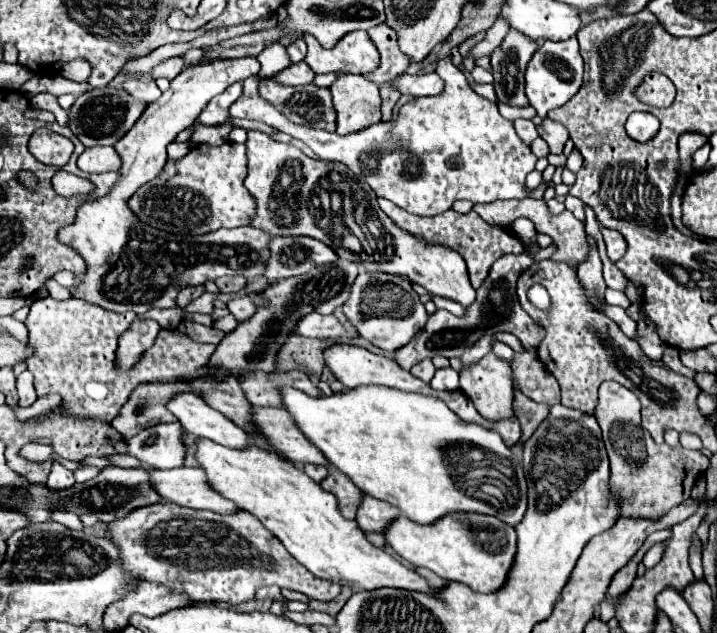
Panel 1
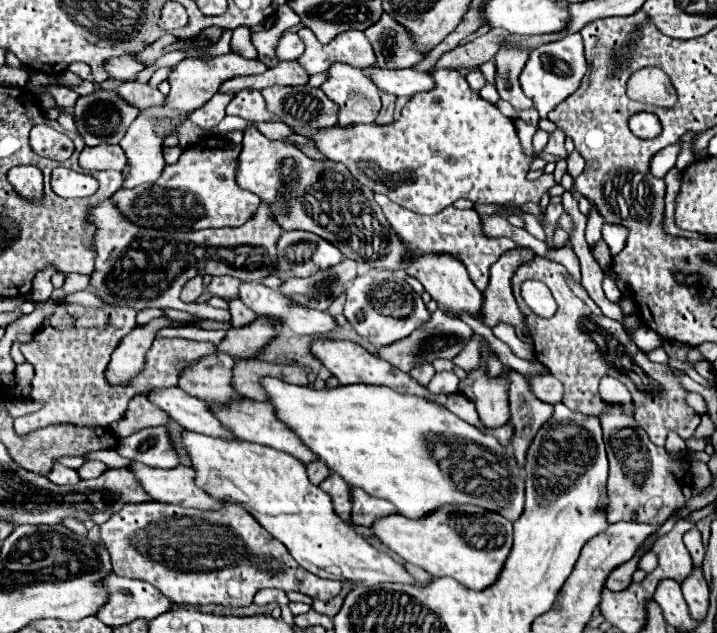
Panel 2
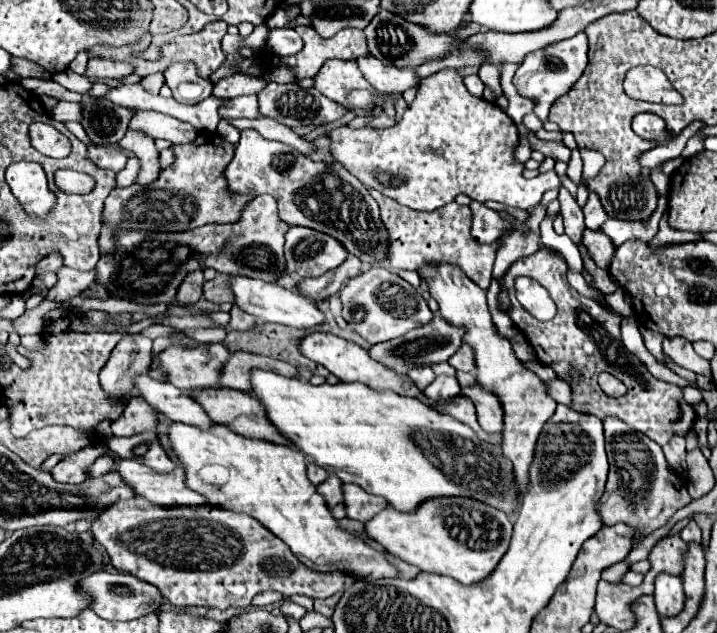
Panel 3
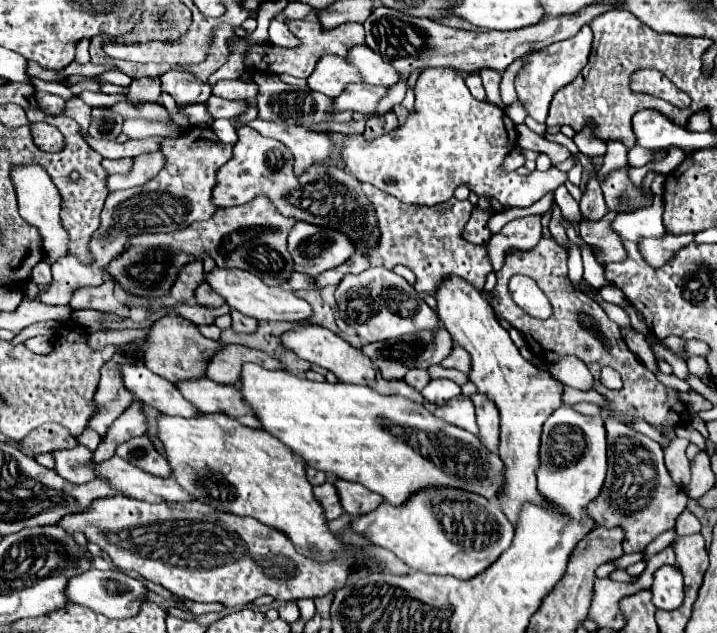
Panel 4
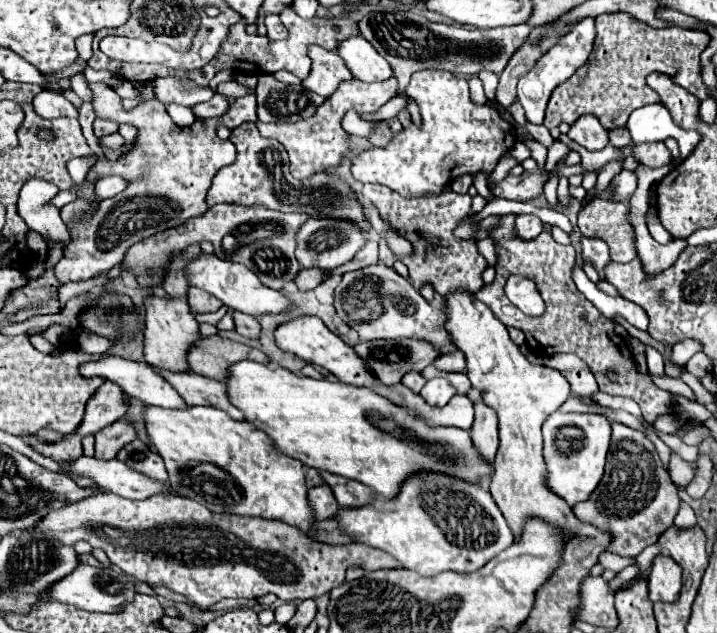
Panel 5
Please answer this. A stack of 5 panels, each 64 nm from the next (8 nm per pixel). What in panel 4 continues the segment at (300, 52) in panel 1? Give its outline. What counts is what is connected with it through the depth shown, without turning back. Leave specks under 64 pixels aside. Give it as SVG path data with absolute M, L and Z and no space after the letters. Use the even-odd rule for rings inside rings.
M272 20L270 22L270 42L276 44L276 46L288 46L288 48L298 44L298 40L288 30L288 26L282 24L282 22L278 22L278 20Z

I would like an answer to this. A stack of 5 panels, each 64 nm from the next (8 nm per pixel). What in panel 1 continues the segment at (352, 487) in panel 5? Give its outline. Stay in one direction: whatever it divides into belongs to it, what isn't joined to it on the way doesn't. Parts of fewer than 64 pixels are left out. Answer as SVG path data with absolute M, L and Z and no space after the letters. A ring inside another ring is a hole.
M364 494L364 500L356 512L356 522L364 532L382 532L386 524L398 516L400 510L396 506Z

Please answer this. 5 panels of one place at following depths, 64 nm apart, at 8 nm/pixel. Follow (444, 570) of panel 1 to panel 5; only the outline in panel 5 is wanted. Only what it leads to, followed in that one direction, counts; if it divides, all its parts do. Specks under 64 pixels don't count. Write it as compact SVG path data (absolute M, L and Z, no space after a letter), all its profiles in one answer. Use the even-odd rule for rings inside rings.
M416 472L404 482L404 486L400 486L396 498L386 500L376 496L376 500L364 508L340 508L334 520L338 522L338 528L354 542L364 542L372 548L388 552L404 568L418 572L420 576L434 576L444 570L474 572L514 542L498 504L492 500L492 494L480 484L472 484L444 472Z

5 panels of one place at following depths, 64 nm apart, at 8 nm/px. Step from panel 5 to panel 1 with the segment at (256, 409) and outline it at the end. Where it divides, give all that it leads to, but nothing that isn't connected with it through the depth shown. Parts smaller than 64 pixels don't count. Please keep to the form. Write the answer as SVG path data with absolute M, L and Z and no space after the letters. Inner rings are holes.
M280 386L278 392L282 406L300 432L326 456L332 468L344 472L368 496L400 508L406 518L418 524L432 524L448 512L462 510L490 514L510 526L522 520L526 512L522 456L510 450L496 432L460 420L442 400L400 392L388 386L360 386L318 398L290 386Z

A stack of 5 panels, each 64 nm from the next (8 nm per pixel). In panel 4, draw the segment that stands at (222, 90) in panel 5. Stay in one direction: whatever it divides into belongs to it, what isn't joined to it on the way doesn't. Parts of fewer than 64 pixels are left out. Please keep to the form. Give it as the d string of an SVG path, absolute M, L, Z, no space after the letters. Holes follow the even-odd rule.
M221 80L212 88L212 92L228 100L246 100L256 97L258 86L254 81ZM226 84L228 84L228 90L226 90Z

